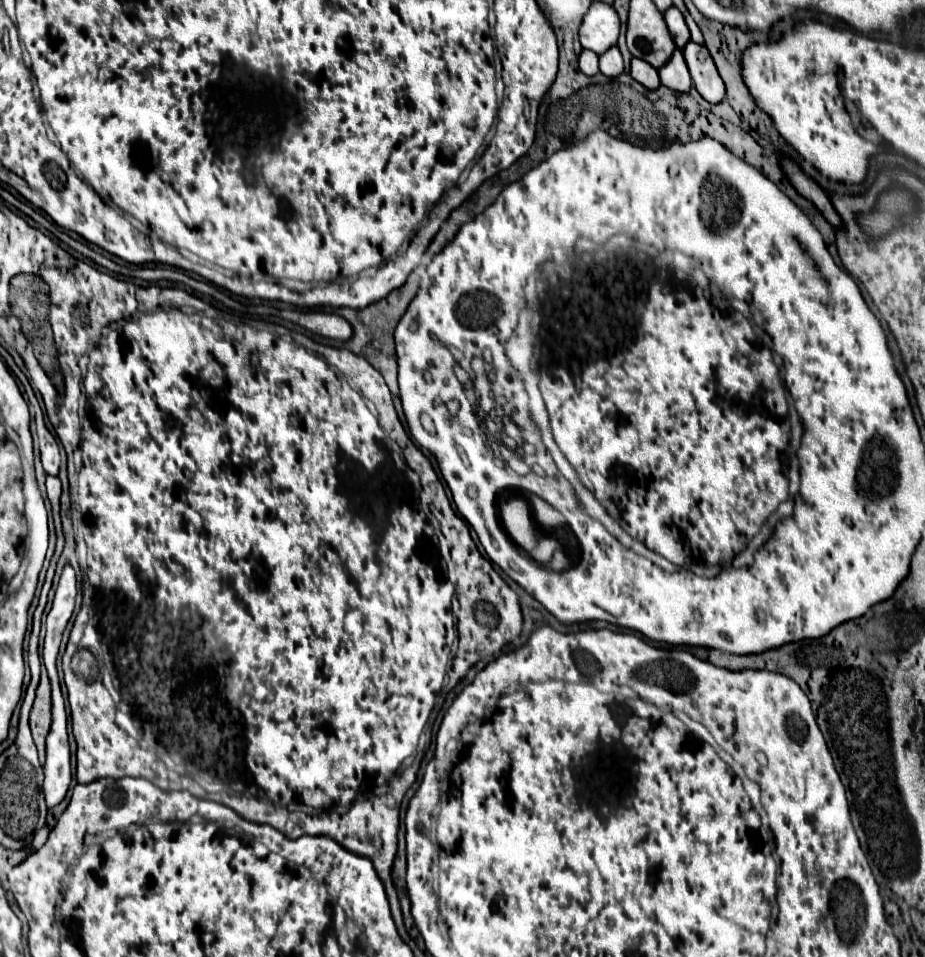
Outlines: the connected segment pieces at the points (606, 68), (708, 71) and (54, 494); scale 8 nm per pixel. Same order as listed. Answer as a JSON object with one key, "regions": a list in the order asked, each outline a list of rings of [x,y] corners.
{"regions":[[[[612,46],[608,52],[604,52],[600,56],[600,72],[604,76],[616,78],[616,76],[622,74],[622,70],[624,70],[624,66],[622,66],[622,54],[620,54],[618,46]]],[[[688,42],[682,50],[688,72],[692,76],[692,82],[696,86],[696,90],[700,92],[700,96],[710,102],[710,104],[718,104],[724,100],[726,90],[724,90],[724,82],[718,76],[718,70],[712,62],[712,56],[708,54],[706,46],[696,44],[696,42]]],[[[46,476],[46,492],[48,492],[48,500],[52,504],[56,532],[60,536],[60,480],[56,476]]]]}

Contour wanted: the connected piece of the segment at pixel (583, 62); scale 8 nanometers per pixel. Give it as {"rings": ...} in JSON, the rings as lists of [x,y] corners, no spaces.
{"rings":[[[582,50],[578,64],[580,64],[580,70],[582,70],[586,76],[598,74],[598,56],[592,54],[590,50]]]}

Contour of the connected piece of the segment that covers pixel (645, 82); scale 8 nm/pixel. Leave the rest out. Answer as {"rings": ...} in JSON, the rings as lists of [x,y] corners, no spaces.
{"rings":[[[632,58],[632,72],[630,76],[640,82],[644,88],[648,90],[656,90],[660,86],[660,78],[658,78],[658,70],[652,68],[648,62],[644,60],[638,60],[638,58]]]}

